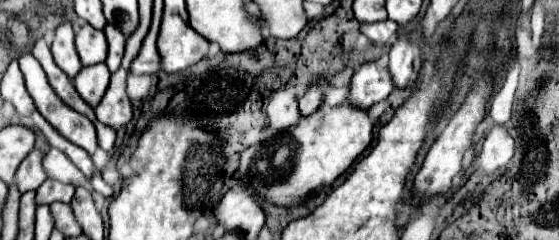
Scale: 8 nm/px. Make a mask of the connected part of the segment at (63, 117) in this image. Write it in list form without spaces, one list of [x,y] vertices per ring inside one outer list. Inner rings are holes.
[[[31,53],[23,55],[23,57],[19,59],[19,65],[21,65],[23,77],[25,77],[27,91],[29,91],[29,95],[33,97],[33,101],[35,101],[39,113],[41,113],[41,115],[43,115],[43,117],[45,117],[45,119],[47,119],[47,121],[49,121],[61,135],[65,135],[65,139],[69,139],[71,143],[83,147],[89,155],[93,155],[95,149],[97,149],[97,135],[95,135],[93,123],[91,123],[85,115],[81,115],[81,113],[77,113],[77,111],[69,109],[69,107],[59,99],[49,83],[45,81],[45,71],[41,69],[41,65],[37,65],[37,59],[35,59]]]

